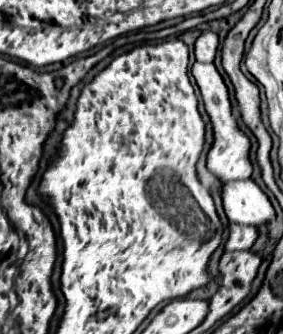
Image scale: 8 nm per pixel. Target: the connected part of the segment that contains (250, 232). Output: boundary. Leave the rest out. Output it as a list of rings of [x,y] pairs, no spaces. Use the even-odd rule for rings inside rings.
[[[230,222],[228,226],[228,240],[224,244],[224,250],[250,250],[252,244],[258,238],[258,232],[254,226],[242,226]]]

